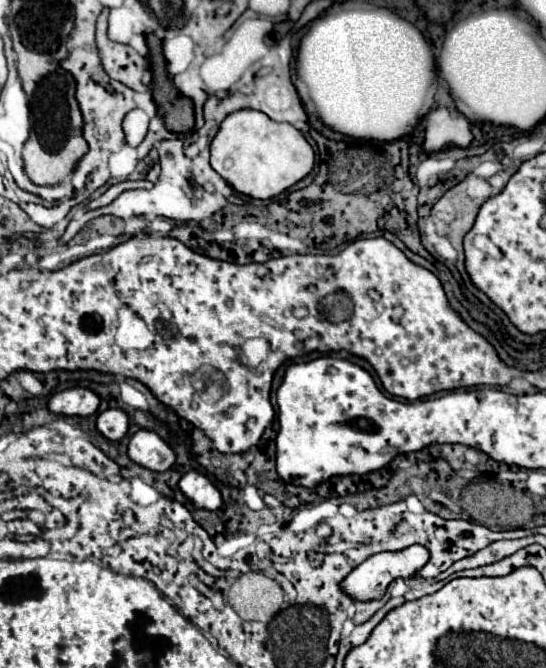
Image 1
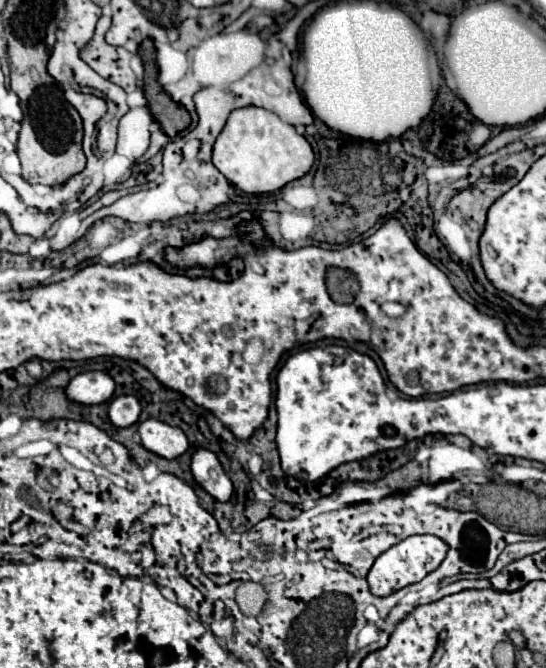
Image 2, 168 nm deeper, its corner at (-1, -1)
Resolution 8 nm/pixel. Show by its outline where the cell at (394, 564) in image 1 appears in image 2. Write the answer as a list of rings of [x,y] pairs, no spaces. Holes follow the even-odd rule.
[[[422,534],[422,536],[410,536],[402,542],[398,542],[396,546],[388,548],[384,554],[380,554],[374,562],[374,566],[370,568],[368,576],[366,576],[366,582],[368,582],[368,588],[374,596],[390,596],[392,592],[408,586],[408,584],[414,584],[414,582],[420,582],[426,574],[430,574],[432,570],[436,570],[440,566],[440,562],[444,560],[448,552],[448,546],[436,538],[436,536],[430,536],[430,534]]]

